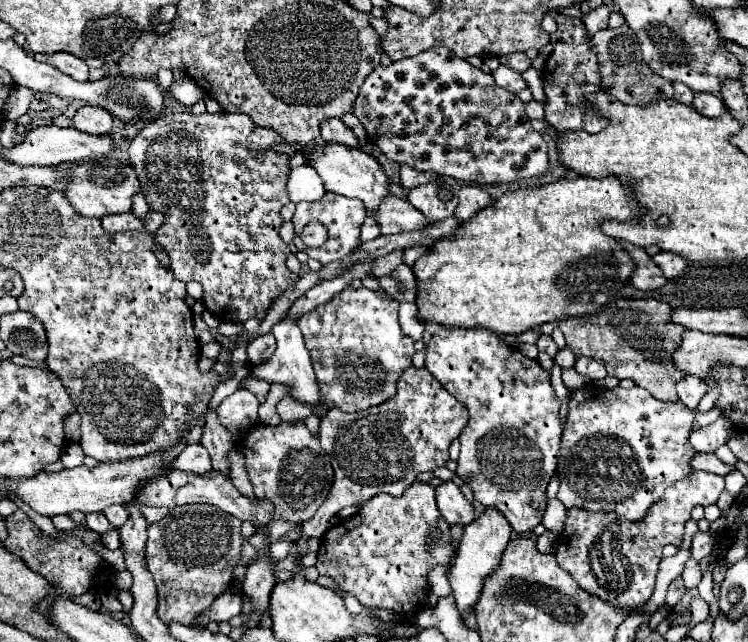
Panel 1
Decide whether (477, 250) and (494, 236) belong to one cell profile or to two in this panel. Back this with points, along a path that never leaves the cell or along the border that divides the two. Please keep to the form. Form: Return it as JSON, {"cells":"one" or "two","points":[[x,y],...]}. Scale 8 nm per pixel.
{"cells":"one","points":[[483,253]]}

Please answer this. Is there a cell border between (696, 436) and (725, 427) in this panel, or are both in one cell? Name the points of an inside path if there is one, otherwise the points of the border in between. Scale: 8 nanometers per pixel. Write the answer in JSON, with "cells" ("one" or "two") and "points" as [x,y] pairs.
{"cells":"one","points":[[710,431]]}

